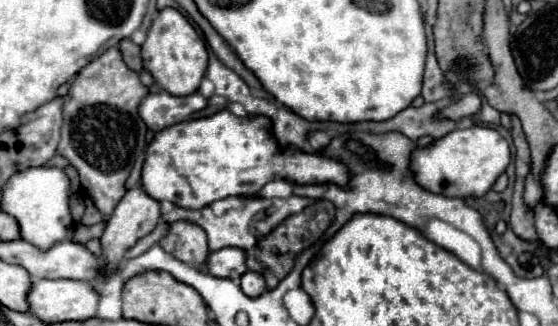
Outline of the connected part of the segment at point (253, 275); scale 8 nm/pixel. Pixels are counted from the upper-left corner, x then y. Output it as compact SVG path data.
M245 272L243 276L241 276L241 290L247 294L247 296L251 296L251 298L257 298L257 296L261 296L263 292L265 292L265 278L261 276L261 274L257 274L257 272Z

